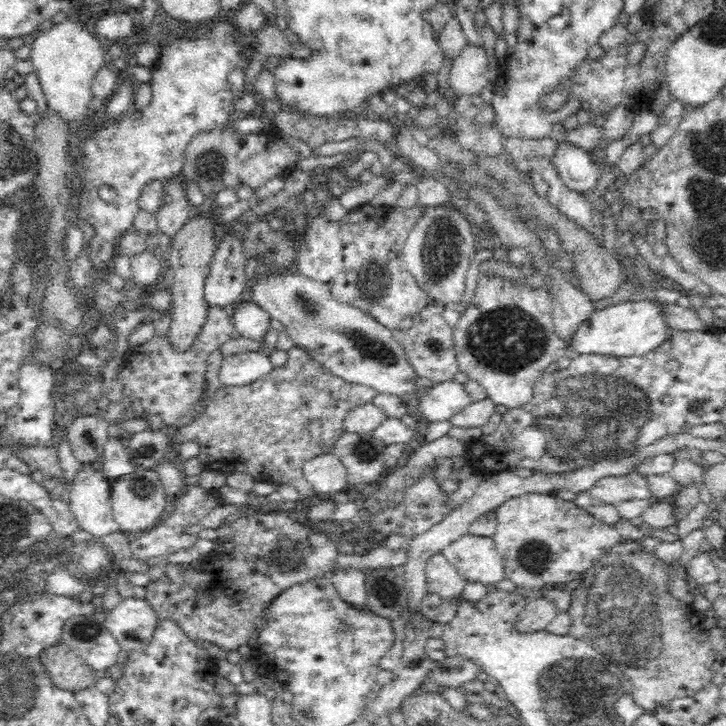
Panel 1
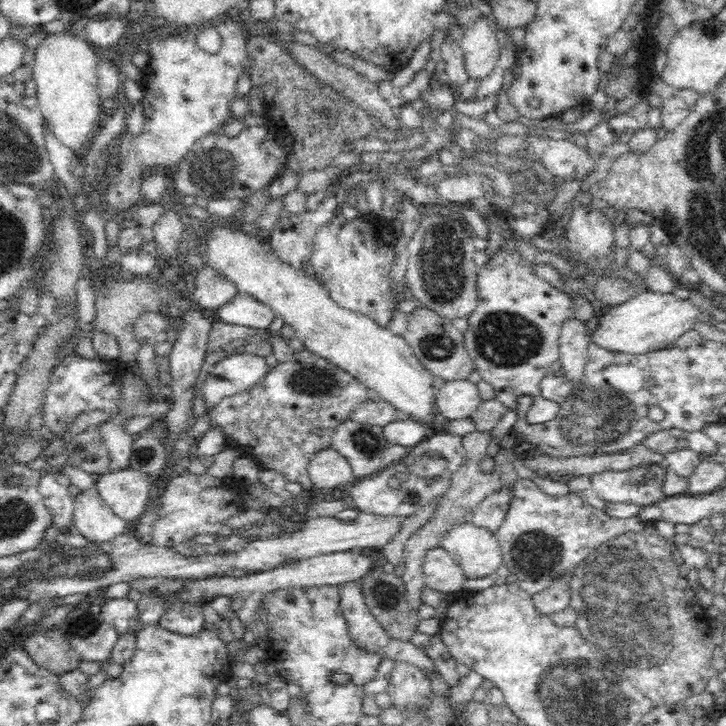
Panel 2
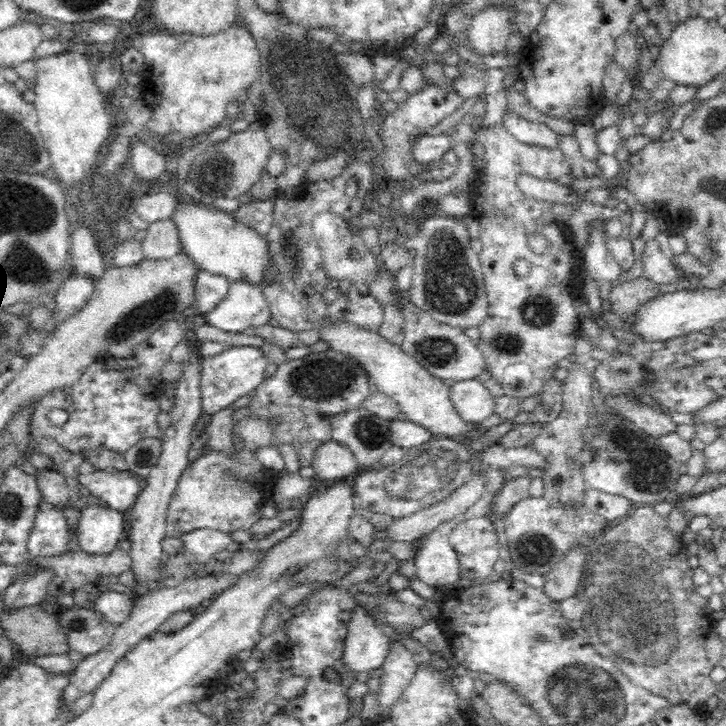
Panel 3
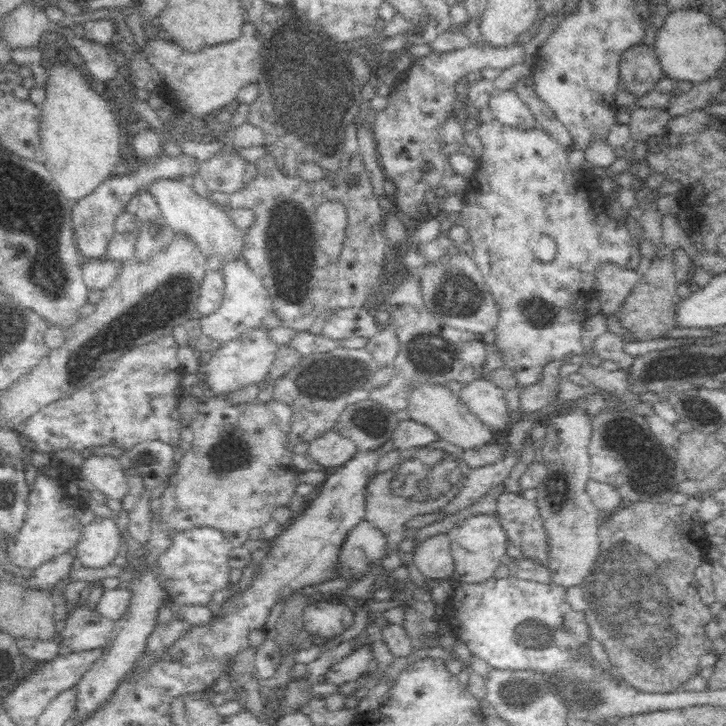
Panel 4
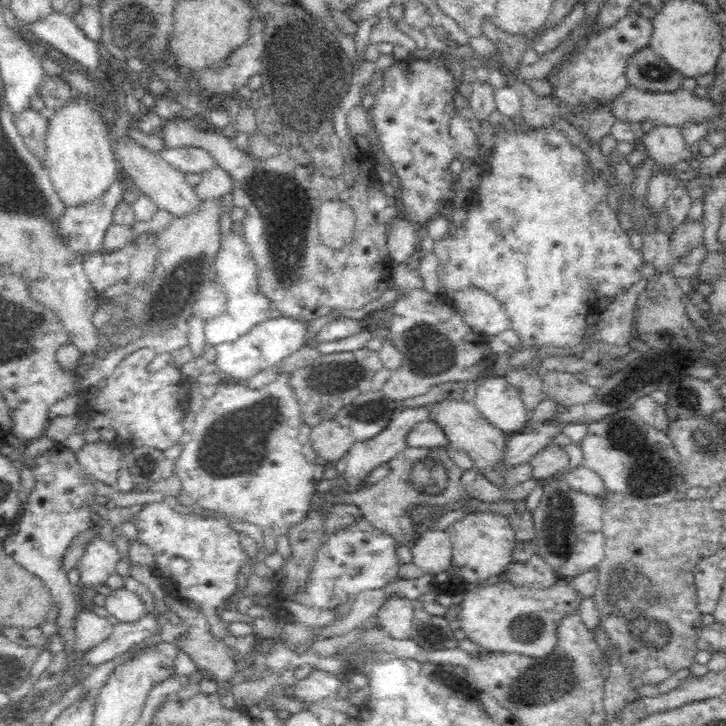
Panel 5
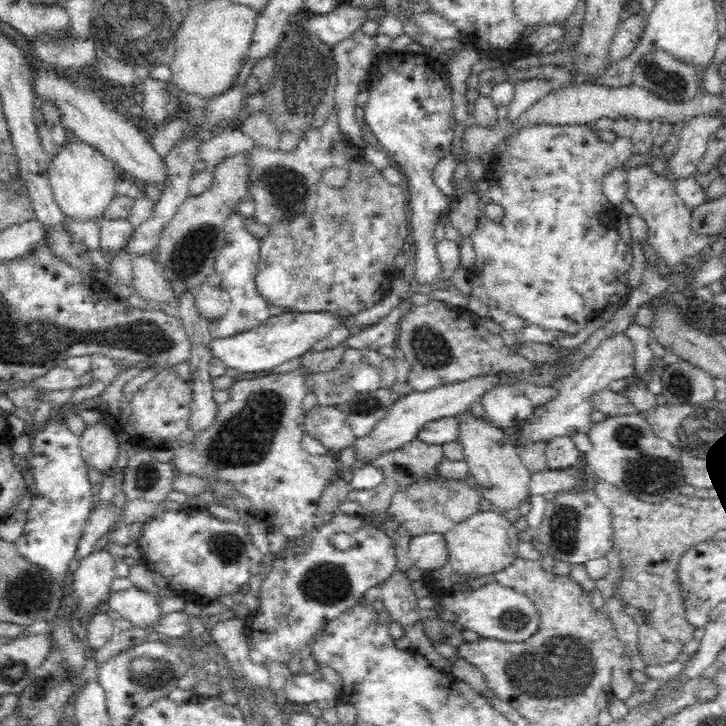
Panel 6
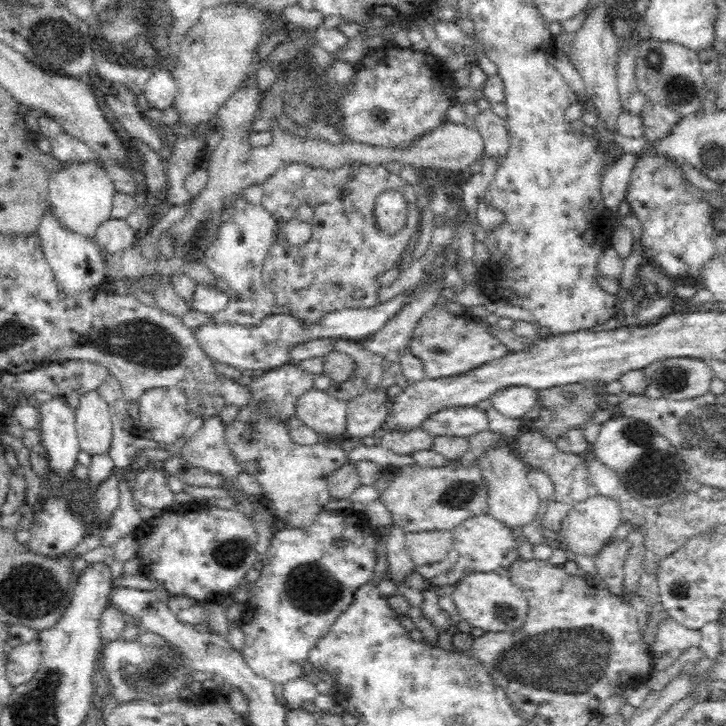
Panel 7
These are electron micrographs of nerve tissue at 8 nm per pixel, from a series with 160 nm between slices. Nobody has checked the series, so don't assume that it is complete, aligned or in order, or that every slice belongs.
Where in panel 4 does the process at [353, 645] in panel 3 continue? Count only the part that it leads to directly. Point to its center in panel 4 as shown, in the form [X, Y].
[355, 664]

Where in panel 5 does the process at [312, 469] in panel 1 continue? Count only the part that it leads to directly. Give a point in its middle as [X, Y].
[331, 441]

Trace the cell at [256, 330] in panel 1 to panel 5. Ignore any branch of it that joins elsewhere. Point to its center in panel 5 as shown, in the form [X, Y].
[247, 306]

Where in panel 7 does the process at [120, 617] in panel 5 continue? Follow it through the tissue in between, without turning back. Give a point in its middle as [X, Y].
[207, 653]

